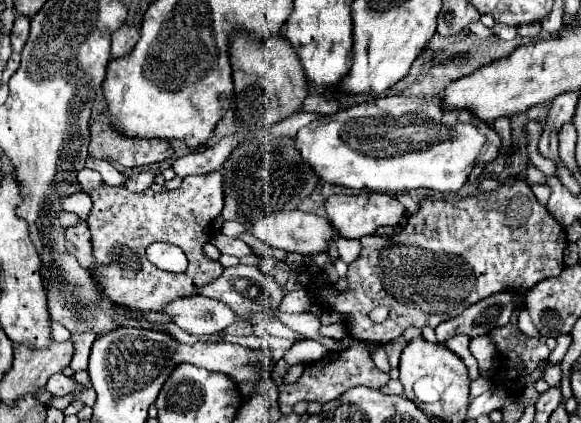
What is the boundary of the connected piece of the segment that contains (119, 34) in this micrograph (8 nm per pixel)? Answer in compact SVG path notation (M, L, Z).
M122 25L116 33L112 33L112 59L130 55L134 45L138 43L138 37L140 37L140 29L132 25Z

